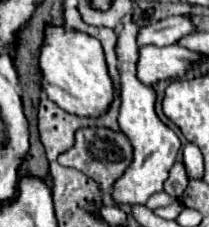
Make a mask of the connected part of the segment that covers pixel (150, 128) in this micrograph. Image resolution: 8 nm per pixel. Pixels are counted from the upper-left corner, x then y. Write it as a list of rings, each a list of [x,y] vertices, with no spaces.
[[[134,21],[124,23],[122,31],[118,31],[118,45],[116,45],[116,53],[118,53],[118,61],[120,61],[120,83],[122,83],[122,89],[120,89],[122,105],[120,105],[118,125],[120,125],[120,131],[130,139],[134,155],[132,155],[132,163],[130,163],[128,171],[124,171],[124,175],[114,183],[112,199],[114,199],[114,203],[128,203],[128,205],[132,205],[132,203],[146,205],[150,195],[162,191],[162,183],[168,177],[168,171],[174,165],[176,155],[180,151],[178,135],[170,127],[166,127],[154,111],[154,101],[156,101],[154,89],[148,85],[142,85],[136,77],[138,27],[140,25]]]

